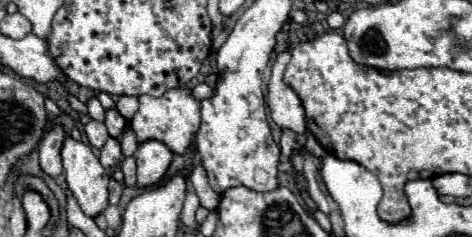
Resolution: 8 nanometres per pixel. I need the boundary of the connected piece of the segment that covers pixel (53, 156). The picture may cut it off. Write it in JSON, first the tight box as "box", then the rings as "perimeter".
{"box":[38,125,64,177],"perimeter":[[[56,125],[50,133],[46,133],[46,137],[38,147],[40,167],[50,177],[58,177],[62,173],[62,157],[60,157],[62,141],[64,141],[64,129]]]}

